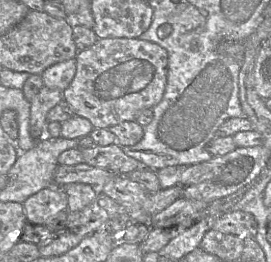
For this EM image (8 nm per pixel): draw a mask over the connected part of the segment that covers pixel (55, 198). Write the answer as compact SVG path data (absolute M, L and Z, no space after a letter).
M52 186L31 195L22 205L27 223L45 225L56 214L67 210L68 200L63 187Z

